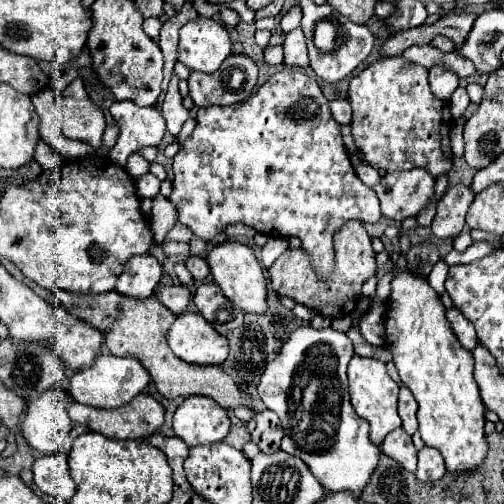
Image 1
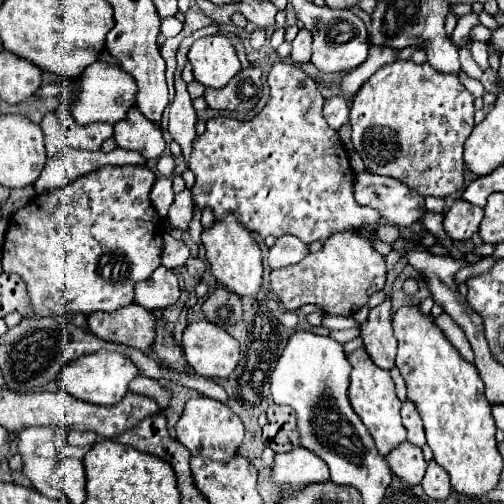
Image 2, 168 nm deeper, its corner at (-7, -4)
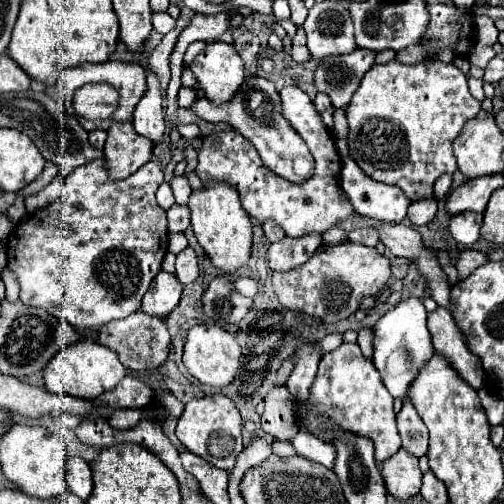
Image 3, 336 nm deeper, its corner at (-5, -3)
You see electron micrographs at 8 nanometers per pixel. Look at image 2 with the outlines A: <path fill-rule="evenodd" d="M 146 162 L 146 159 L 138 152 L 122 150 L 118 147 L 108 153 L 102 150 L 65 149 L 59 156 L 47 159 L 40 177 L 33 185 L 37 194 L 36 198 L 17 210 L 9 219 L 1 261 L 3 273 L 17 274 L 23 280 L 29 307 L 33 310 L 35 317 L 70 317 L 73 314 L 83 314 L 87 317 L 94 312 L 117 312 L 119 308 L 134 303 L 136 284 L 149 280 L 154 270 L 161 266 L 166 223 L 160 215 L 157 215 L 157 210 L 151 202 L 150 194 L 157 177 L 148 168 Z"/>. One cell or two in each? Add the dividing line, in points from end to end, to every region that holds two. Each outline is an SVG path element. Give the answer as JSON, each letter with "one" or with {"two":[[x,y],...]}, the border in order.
{"A":{"two":[[145,163],[107,164],[79,175],[62,187],[37,195]]}}

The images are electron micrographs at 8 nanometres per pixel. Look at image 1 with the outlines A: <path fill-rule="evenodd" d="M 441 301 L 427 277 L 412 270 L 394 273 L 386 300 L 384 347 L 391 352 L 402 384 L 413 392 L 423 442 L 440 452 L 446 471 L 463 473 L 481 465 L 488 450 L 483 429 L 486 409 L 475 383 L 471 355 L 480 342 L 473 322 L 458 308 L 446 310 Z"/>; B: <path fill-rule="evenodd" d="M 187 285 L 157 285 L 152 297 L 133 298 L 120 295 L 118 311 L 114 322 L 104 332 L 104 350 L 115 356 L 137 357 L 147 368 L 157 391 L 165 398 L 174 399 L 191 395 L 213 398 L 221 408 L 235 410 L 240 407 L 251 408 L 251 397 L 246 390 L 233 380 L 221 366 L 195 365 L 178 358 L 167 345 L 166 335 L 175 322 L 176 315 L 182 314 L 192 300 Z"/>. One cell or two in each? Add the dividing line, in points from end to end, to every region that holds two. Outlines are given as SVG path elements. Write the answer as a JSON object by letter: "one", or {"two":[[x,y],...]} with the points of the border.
{"A":{"two":[[446,310],[445,320],[453,336],[463,347],[470,351]]},"B":{"two":[[152,297],[156,297],[176,314]]}}

